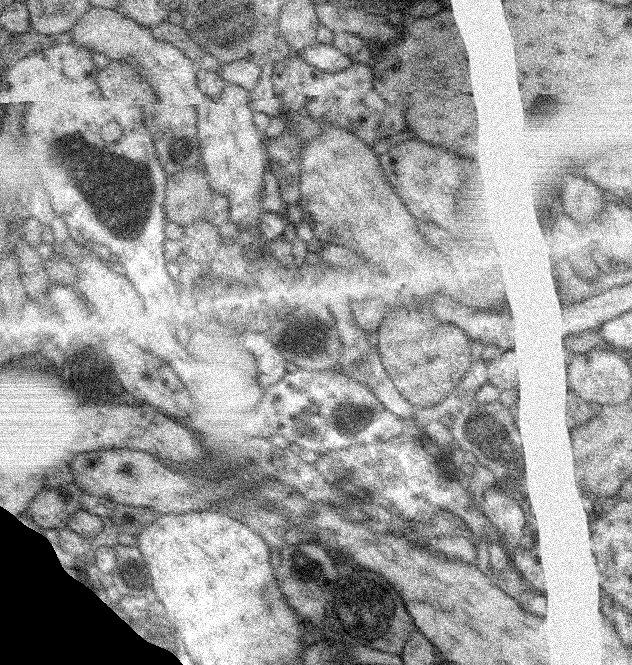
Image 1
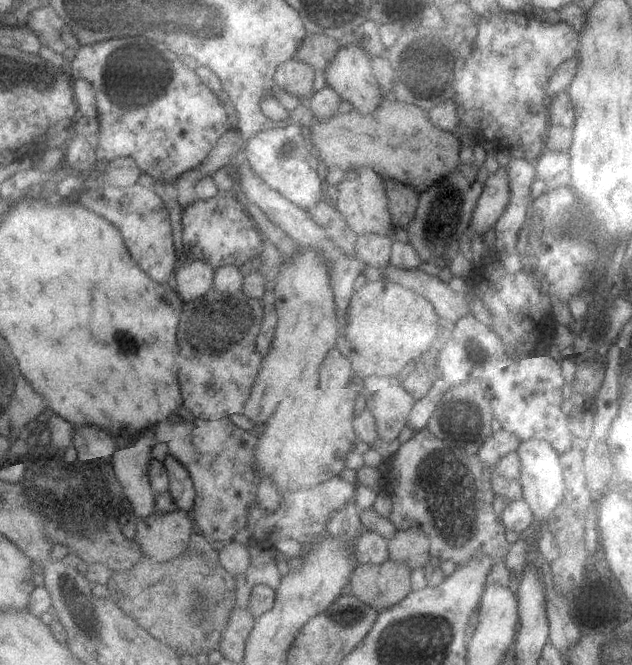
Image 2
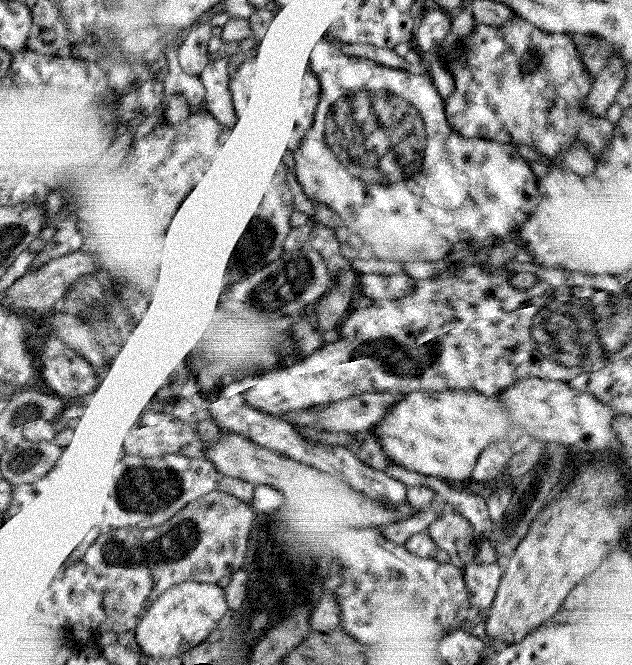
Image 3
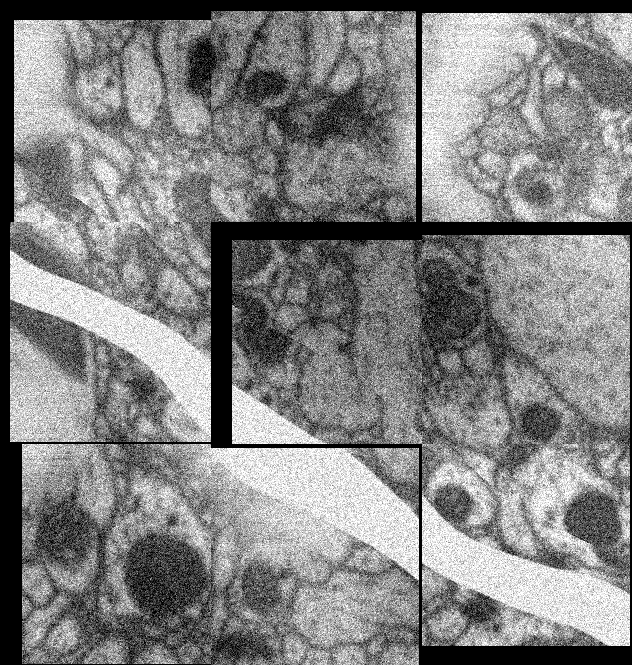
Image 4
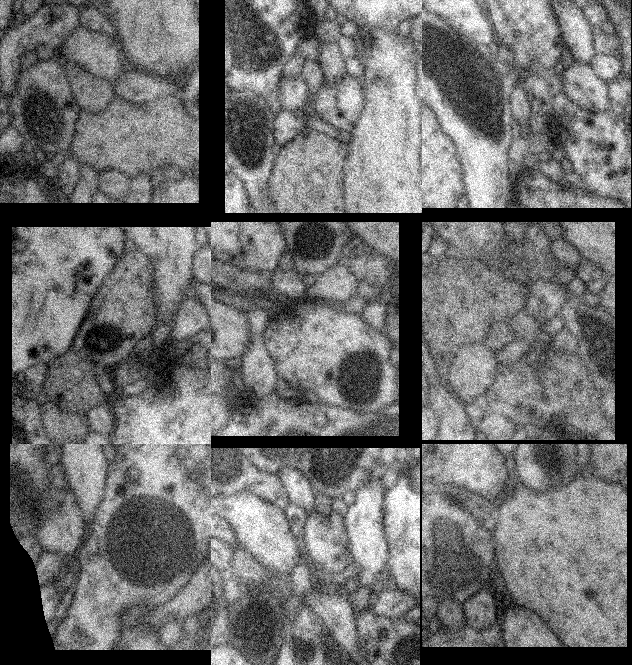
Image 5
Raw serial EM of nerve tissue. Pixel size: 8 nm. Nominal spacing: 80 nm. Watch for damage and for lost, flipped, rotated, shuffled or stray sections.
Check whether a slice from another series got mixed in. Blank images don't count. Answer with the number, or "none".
3

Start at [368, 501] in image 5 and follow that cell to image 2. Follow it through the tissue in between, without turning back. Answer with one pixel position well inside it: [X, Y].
[497, 627]

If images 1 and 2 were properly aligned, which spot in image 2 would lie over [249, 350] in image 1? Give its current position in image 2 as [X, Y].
[497, 471]

